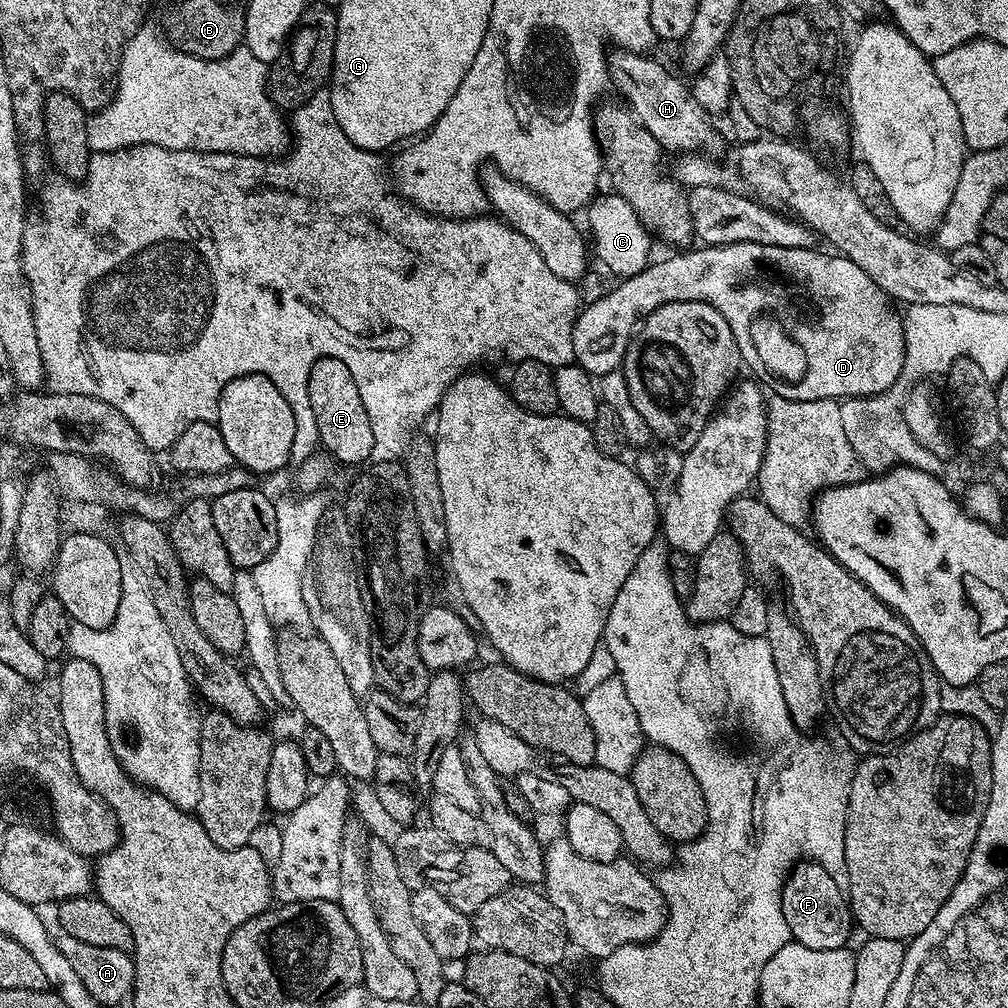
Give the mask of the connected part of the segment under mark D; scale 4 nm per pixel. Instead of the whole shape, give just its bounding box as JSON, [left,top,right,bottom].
[572,242,906,402]

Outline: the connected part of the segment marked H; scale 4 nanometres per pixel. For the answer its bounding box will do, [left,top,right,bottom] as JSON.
[607,49,715,154]

